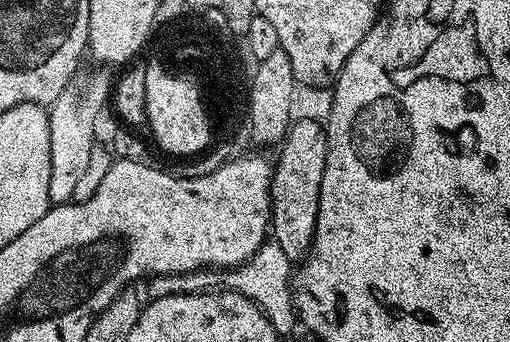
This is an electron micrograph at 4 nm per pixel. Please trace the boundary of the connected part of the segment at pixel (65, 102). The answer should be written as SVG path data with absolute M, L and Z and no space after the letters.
M99 69L91 77L74 77L65 90L57 95L48 108L50 119L50 181L49 195L52 204L68 204L73 190L84 175L89 156L95 146L95 125L101 110L108 106L113 79L108 70Z

